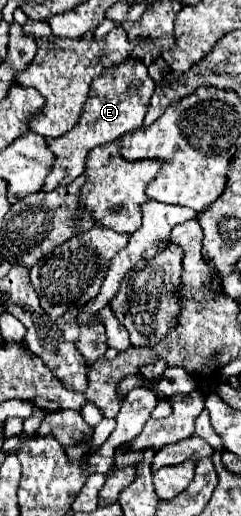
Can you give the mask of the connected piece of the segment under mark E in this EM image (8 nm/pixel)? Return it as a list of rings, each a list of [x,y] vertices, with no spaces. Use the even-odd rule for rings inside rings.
[[[125,60],[125,64],[119,64],[117,68],[107,68],[101,76],[95,76],[77,126],[73,126],[73,130],[69,130],[61,138],[47,138],[47,146],[53,152],[55,162],[45,178],[41,192],[51,192],[79,178],[85,168],[85,158],[95,146],[115,142],[125,132],[133,132],[141,128],[153,90],[155,90],[155,82],[149,78],[147,66],[139,60]]]

